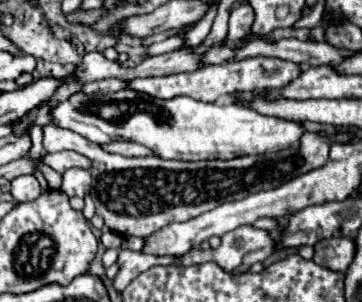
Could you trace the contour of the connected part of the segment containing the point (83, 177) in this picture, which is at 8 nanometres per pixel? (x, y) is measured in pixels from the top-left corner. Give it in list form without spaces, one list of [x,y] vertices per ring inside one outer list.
[[[70,168],[62,176],[62,192],[66,192],[68,196],[84,198],[86,194],[90,194],[90,182],[92,182],[92,178],[90,178],[88,170]]]

